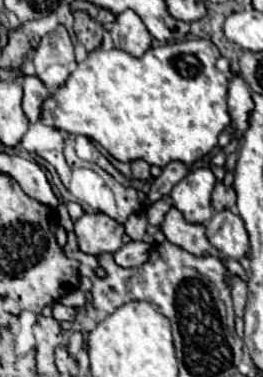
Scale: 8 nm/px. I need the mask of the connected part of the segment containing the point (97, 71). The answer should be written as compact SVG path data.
M204 38L150 48L142 58L134 58L120 48L96 48L88 52L84 62L76 64L64 86L44 100L40 120L52 128L98 142L120 162L146 160L164 168L172 160L182 160L186 166L192 166L218 144L218 134L230 124L226 104L228 78L216 68L218 58L216 44Z

